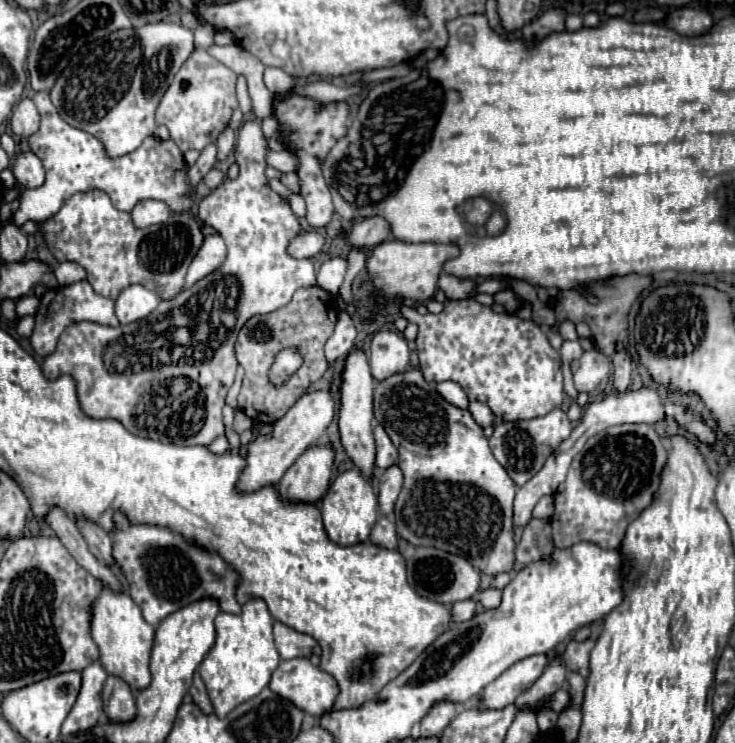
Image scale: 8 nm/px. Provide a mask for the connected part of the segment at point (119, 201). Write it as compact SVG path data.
M36 92L32 100L38 106L42 122L40 130L28 138L28 144L46 168L46 182L40 188L24 190L16 214L2 226L14 222L22 228L28 220L42 224L62 208L62 202L66 198L86 190L106 192L112 204L124 212L130 212L136 202L148 198L166 202L172 212L188 212L194 206L196 186L188 180L188 166L182 158L182 150L178 150L174 140L162 142L150 136L142 142L142 146L136 152L126 154L122 158L110 158L102 142L98 142L98 138L70 126L60 118L56 106L50 102L48 92Z

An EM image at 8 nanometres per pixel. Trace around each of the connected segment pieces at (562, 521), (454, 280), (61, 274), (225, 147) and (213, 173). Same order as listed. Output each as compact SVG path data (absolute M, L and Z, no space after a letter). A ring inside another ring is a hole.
M620 424L606 428L604 432L592 436L584 450L572 460L566 482L562 482L554 494L554 516L552 524L552 542L556 548L570 548L582 540L594 542L602 548L618 548L626 534L626 528L632 518L642 514L660 488L662 470L668 460L668 448L664 448L662 438L650 424Z
M442 272L438 280L438 288L444 290L448 300L466 300L476 294L476 280L458 278L458 276Z
M62 262L54 270L54 276L56 276L60 286L70 286L70 284L76 284L80 280L86 280L86 270L76 262Z
M230 126L218 136L216 144L218 144L218 160L224 160L232 150L234 150L234 140L236 140L236 134L234 130L230 130Z
M212 168L212 170L206 174L204 184L206 184L210 190L216 190L216 188L224 182L224 178L226 178L226 172L222 172L220 168Z

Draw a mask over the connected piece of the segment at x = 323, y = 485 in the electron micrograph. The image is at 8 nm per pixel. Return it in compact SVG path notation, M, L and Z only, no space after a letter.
M310 446L284 474L278 494L286 502L318 502L330 484L334 452L326 446Z

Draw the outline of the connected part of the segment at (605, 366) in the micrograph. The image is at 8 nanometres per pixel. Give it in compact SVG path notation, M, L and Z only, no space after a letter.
M598 350L584 352L578 360L570 364L574 374L574 386L578 392L592 392L602 378L606 378L612 370L612 360Z

